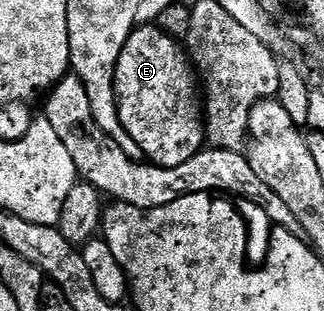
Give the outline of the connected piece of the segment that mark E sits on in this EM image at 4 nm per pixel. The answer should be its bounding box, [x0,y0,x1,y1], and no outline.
[114,23,207,167]

